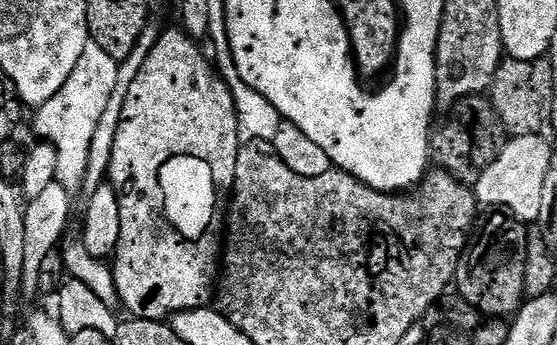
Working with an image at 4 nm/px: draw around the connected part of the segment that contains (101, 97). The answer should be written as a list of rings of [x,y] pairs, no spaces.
[[[88,41],[77,65],[73,65],[73,73],[69,73],[69,81],[65,81],[59,92],[34,112],[35,131],[40,135],[38,138],[56,147],[56,180],[69,192],[75,193],[82,188],[89,165],[93,133],[96,132],[101,113],[113,94],[113,87],[117,85],[119,65],[120,60],[105,53],[101,45]]]

